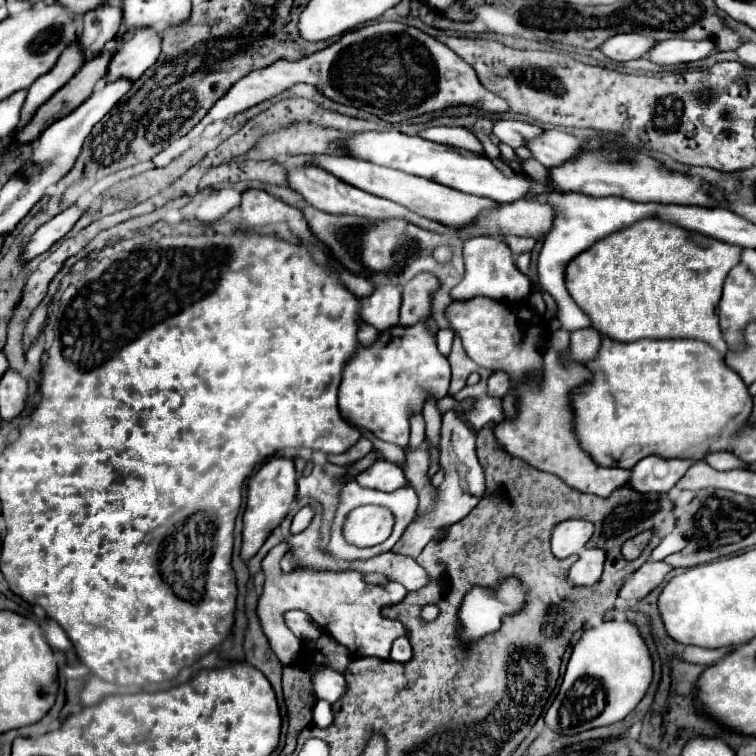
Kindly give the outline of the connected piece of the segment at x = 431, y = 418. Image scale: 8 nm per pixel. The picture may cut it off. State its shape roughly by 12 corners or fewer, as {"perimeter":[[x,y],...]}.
{"perimeter":[[426,401],[422,415],[426,419],[426,441],[430,445],[432,477],[438,470],[440,413]]}

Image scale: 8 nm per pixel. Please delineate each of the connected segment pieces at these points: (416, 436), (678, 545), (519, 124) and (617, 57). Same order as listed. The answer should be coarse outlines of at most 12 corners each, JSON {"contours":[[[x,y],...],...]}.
{"contours":[[[422,415],[410,419],[410,443],[416,449],[424,441]],[[670,533],[650,553],[652,561],[662,561],[666,555],[686,547],[686,539]],[[496,121],[494,135],[512,149],[544,129],[526,121]],[[634,33],[602,43],[604,57],[622,61],[642,57],[652,43]]]}

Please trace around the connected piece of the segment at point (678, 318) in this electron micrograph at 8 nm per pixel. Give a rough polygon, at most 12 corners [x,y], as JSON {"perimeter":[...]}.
{"perimeter":[[660,219],[570,261],[566,287],[614,341],[698,339],[738,245]]}

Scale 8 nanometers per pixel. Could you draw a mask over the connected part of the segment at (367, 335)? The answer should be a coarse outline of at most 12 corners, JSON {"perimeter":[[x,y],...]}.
{"perimeter":[[358,325],[358,341],[372,344],[379,332],[371,325]]}

